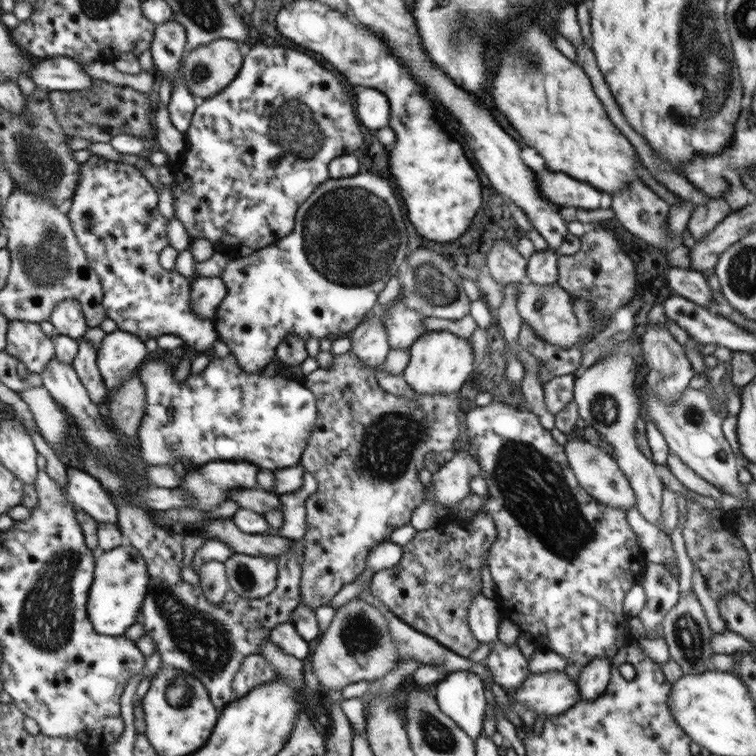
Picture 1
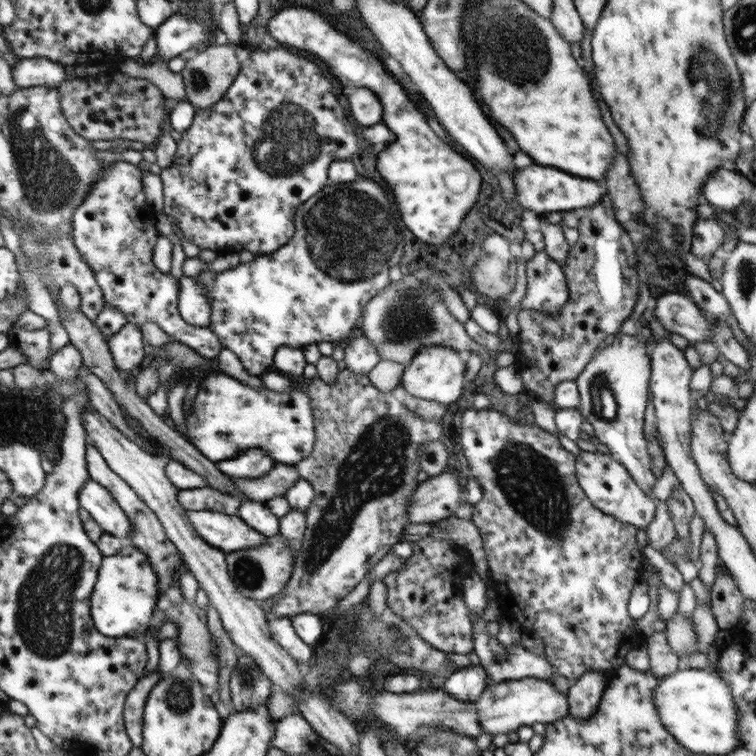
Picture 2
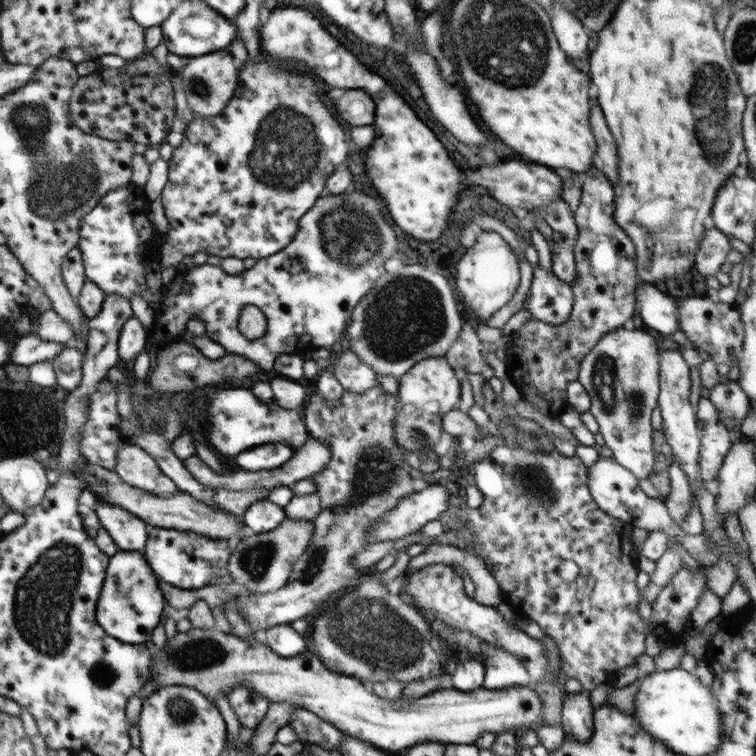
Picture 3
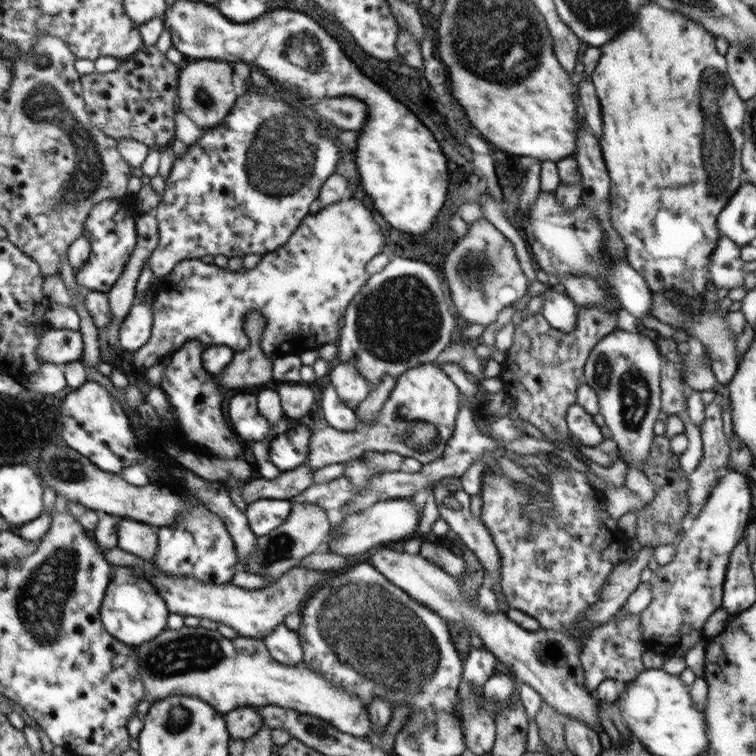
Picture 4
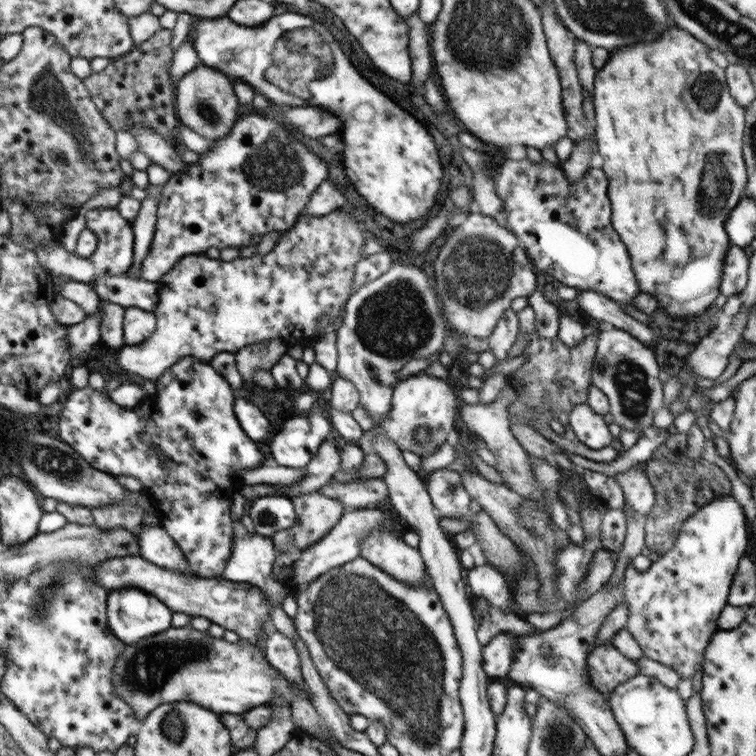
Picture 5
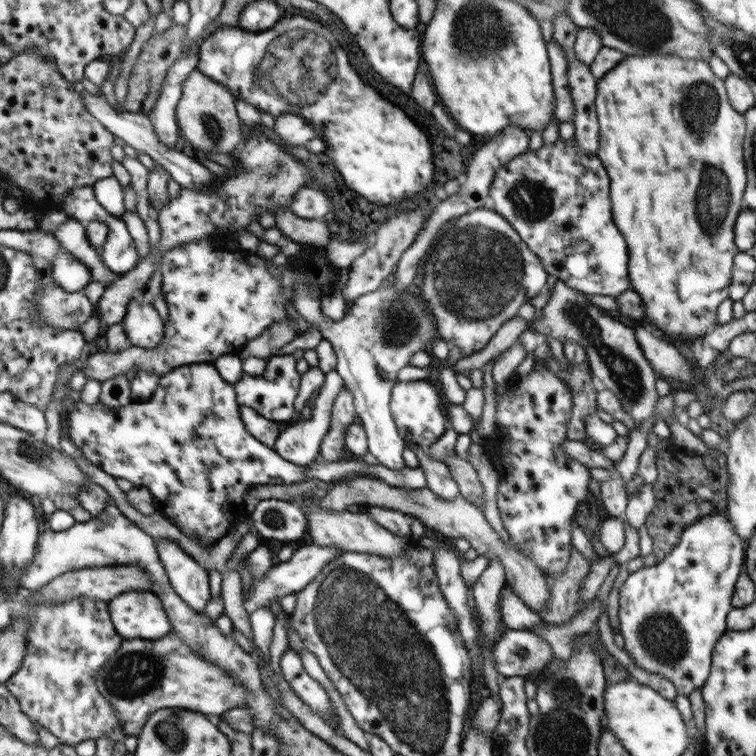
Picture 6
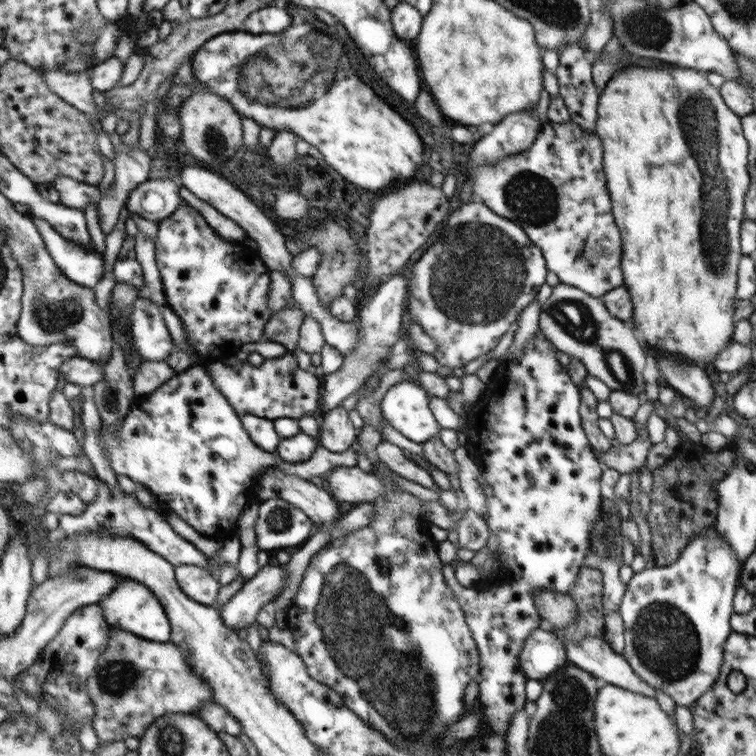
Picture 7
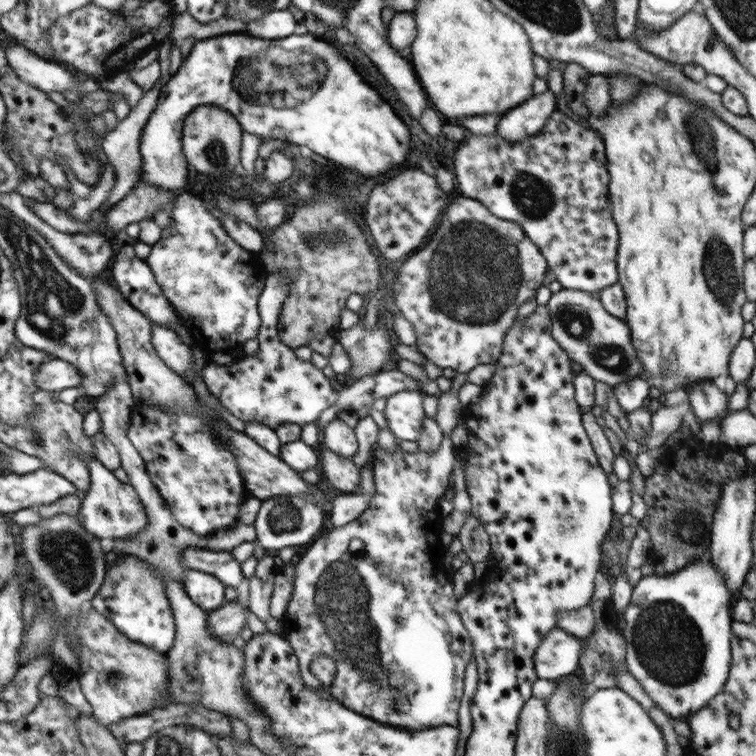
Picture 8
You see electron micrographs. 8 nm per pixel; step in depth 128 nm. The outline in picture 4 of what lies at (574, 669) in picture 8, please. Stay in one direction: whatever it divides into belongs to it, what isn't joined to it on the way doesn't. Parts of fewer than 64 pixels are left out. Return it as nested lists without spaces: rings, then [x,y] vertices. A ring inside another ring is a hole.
[[[473,648],[464,660],[461,682],[482,686],[500,668],[499,658],[488,648]]]

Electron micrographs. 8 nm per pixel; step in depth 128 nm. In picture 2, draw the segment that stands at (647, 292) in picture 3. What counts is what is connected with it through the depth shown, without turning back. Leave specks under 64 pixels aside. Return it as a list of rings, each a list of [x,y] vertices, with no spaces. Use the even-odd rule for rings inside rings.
[[[664,293],[652,299],[651,305],[656,320],[670,333],[680,334],[690,344],[709,341],[713,324],[683,293]]]

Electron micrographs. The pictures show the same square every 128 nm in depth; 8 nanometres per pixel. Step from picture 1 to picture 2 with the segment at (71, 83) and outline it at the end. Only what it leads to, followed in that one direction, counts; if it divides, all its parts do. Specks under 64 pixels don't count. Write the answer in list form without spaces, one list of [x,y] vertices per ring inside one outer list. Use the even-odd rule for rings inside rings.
[[[47,58],[19,59],[12,69],[12,78],[18,89],[33,86],[59,87],[70,80],[65,65]]]

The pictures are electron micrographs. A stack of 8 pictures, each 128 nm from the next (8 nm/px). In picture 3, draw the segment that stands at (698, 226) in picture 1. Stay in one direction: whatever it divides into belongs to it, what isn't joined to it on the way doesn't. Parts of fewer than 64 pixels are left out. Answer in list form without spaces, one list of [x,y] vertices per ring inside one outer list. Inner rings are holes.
[[[709,224],[695,256],[696,270],[703,276],[723,275],[720,268],[727,261],[731,248],[728,235]]]

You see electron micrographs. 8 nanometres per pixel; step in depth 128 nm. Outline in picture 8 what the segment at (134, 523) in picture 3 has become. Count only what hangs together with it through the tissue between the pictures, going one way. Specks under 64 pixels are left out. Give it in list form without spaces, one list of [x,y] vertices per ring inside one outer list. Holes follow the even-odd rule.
[[[187,569],[183,574],[184,588],[200,608],[211,612],[225,603],[225,586],[211,574],[199,570]]]

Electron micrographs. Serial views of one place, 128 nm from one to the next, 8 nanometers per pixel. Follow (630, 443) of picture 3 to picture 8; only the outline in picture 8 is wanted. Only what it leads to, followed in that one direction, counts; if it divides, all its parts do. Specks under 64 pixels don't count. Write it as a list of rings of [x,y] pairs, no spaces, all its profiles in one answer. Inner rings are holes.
[[[563,288],[552,293],[546,306],[552,319],[552,336],[564,349],[571,361],[582,366],[595,382],[614,388],[622,382],[640,377],[642,363],[632,344],[626,321],[612,316],[596,294]]]

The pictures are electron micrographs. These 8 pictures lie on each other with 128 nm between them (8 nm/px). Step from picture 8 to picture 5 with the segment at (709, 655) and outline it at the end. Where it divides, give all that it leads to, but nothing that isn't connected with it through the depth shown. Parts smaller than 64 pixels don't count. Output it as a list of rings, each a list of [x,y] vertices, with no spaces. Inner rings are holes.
[[[732,496],[718,497],[682,523],[675,545],[668,553],[652,562],[646,572],[637,571],[629,562],[623,576],[624,594],[620,604],[627,608],[627,630],[634,637],[644,656],[672,668],[679,678],[693,677],[703,668],[704,651],[712,635],[719,630],[720,613],[728,604],[729,590],[740,559],[748,546],[747,517]]]

